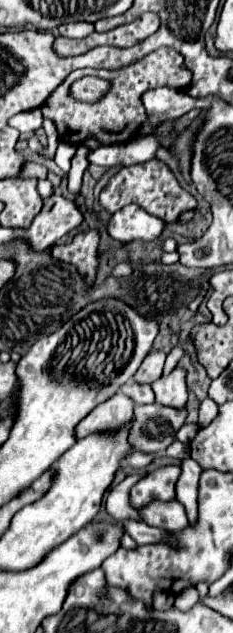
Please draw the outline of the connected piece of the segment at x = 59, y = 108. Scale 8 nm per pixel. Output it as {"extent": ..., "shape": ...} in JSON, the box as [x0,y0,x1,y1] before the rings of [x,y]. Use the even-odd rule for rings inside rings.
{"extent":[39,51,193,145],"shape":[[[157,51],[149,57],[145,57],[145,61],[141,63],[133,63],[129,67],[123,67],[121,71],[105,71],[105,69],[77,69],[71,71],[67,75],[67,79],[45,99],[45,103],[39,107],[43,117],[53,119],[55,127],[57,127],[57,135],[61,141],[79,145],[81,141],[93,137],[97,139],[101,145],[111,145],[117,143],[119,137],[111,137],[117,133],[129,133],[129,137],[125,137],[125,143],[133,137],[137,137],[137,133],[143,129],[143,123],[147,121],[145,115],[145,107],[141,103],[141,97],[145,91],[155,89],[155,87],[171,87],[171,89],[185,89],[191,83],[193,73],[183,65],[183,57],[177,51]],[[83,75],[99,75],[103,79],[113,81],[113,91],[109,91],[109,95],[105,95],[105,99],[101,99],[101,103],[95,105],[85,105],[85,103],[77,103],[75,99],[69,99],[69,83],[73,83],[75,79],[83,77]]]}

